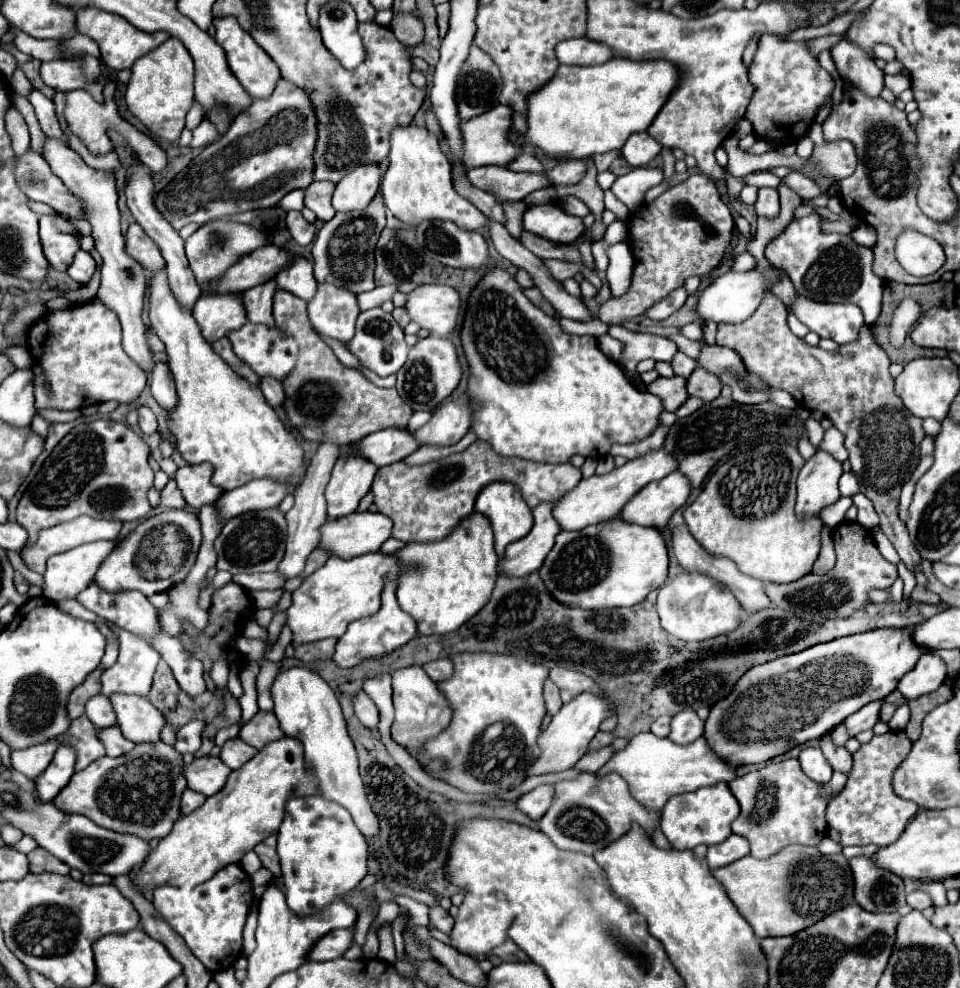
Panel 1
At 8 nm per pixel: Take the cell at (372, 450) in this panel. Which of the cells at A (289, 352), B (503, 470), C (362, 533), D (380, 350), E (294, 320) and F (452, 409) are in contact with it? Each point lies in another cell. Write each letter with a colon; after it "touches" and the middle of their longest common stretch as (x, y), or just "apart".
A: apart
B: touches (390, 464)
C: apart
D: apart
E: touches (378, 430)
F: touches (413, 440)

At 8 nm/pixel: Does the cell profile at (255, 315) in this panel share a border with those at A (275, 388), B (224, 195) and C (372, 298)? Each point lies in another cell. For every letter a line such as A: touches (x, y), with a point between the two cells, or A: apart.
A: apart
B: apart
C: apart

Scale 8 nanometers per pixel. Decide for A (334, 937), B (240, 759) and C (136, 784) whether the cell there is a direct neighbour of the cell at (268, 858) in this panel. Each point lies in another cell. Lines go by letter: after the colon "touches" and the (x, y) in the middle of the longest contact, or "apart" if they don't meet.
A: apart
B: apart
C: apart

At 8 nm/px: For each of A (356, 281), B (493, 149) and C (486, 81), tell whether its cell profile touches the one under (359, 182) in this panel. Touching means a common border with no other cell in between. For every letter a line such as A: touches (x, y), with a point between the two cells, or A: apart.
A: touches (358, 209)
B: apart
C: apart

